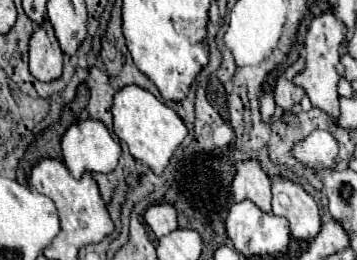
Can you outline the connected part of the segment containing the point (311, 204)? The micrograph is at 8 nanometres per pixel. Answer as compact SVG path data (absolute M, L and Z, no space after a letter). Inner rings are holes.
M281 175L271 177L271 189L271 211L289 221L293 237L315 237L321 229L321 215L317 215L315 199L299 183L293 183Z

